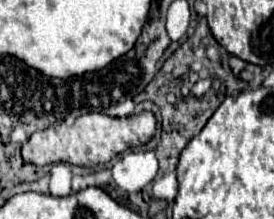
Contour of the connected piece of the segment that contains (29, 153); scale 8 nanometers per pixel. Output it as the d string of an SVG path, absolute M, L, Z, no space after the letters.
M133 112L125 118L111 117L107 114L85 114L73 118L71 122L55 122L53 126L31 134L31 138L23 144L23 160L37 166L67 162L73 166L93 168L97 164L109 162L113 156L125 152L127 148L147 144L155 134L155 128L157 120L151 112Z

